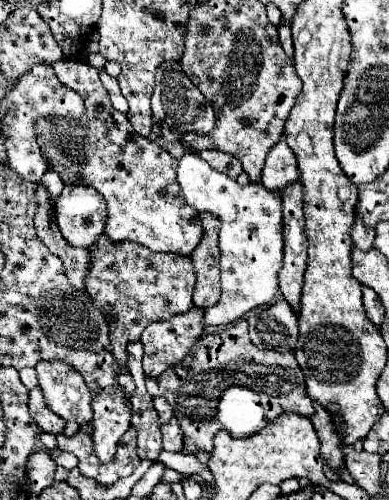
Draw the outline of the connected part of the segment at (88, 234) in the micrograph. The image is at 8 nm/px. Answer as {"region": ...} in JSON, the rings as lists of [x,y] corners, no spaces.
{"region":[[[65,183],[65,189],[55,201],[55,221],[63,237],[75,247],[91,247],[93,241],[101,235],[107,219],[107,203],[99,191],[85,187],[85,183]]]}

